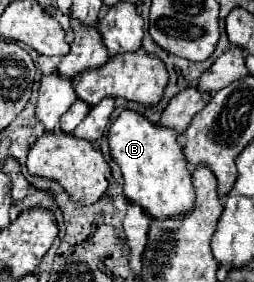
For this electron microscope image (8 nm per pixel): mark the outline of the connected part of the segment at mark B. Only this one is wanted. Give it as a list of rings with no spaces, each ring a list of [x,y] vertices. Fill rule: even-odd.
[[[123,111],[109,127],[109,149],[123,173],[123,193],[129,203],[145,209],[151,219],[189,215],[195,203],[195,191],[175,131],[153,125],[133,111]]]

